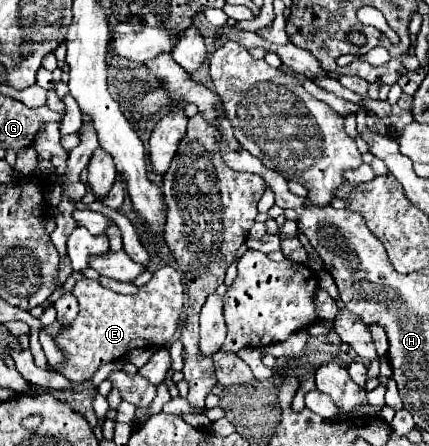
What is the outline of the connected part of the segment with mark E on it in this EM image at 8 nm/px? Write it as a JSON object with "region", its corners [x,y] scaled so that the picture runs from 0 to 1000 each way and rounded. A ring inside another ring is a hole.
{"region":[[[403,599],[361,608],[357,626],[315,661],[268,657],[217,626],[184,626],[170,643],[170,661],[184,675],[184,706],[128,756],[128,769],[152,805],[147,827],[133,836],[166,859],[189,859],[217,845],[240,814],[282,805],[310,783],[389,774],[408,751],[427,702],[427,635],[422,617]]]}

